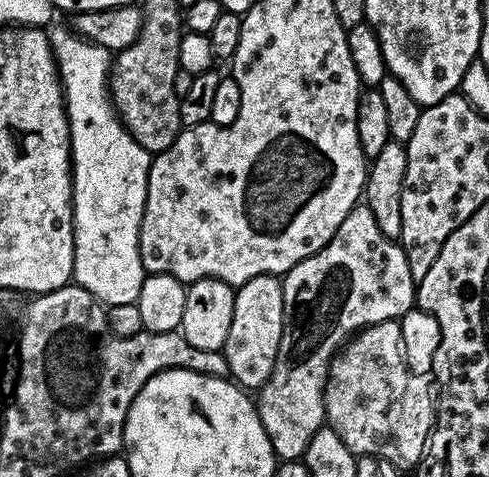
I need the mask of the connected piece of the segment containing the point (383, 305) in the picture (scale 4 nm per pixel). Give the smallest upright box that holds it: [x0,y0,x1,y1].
[255,203,415,461]

